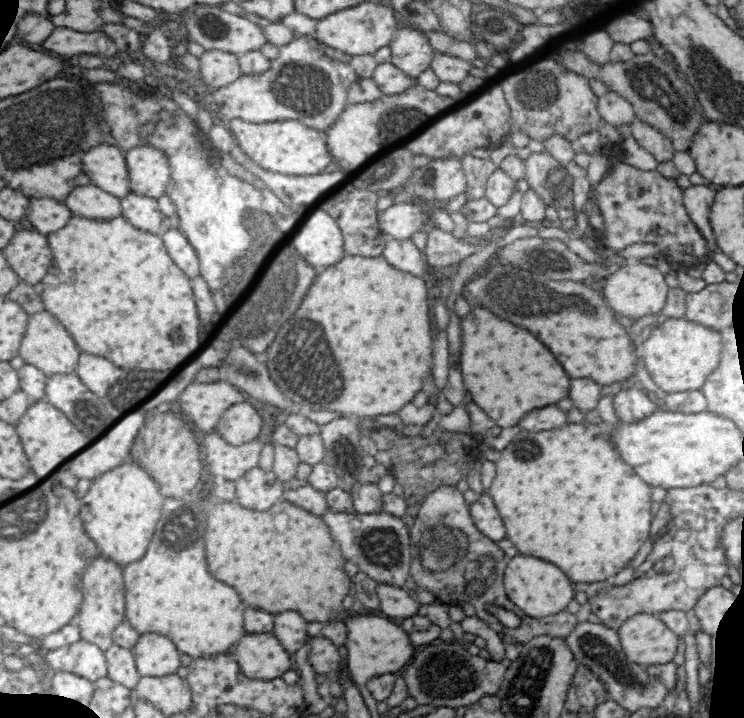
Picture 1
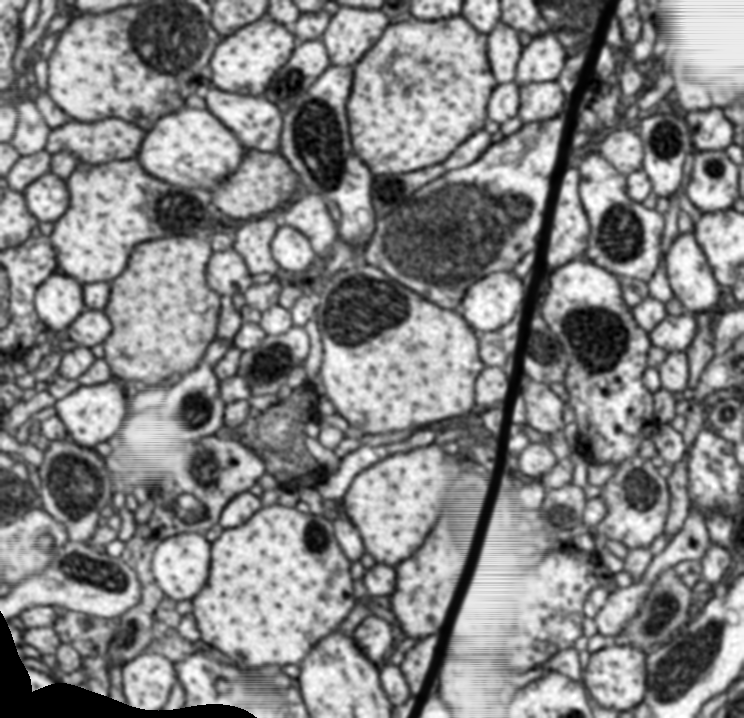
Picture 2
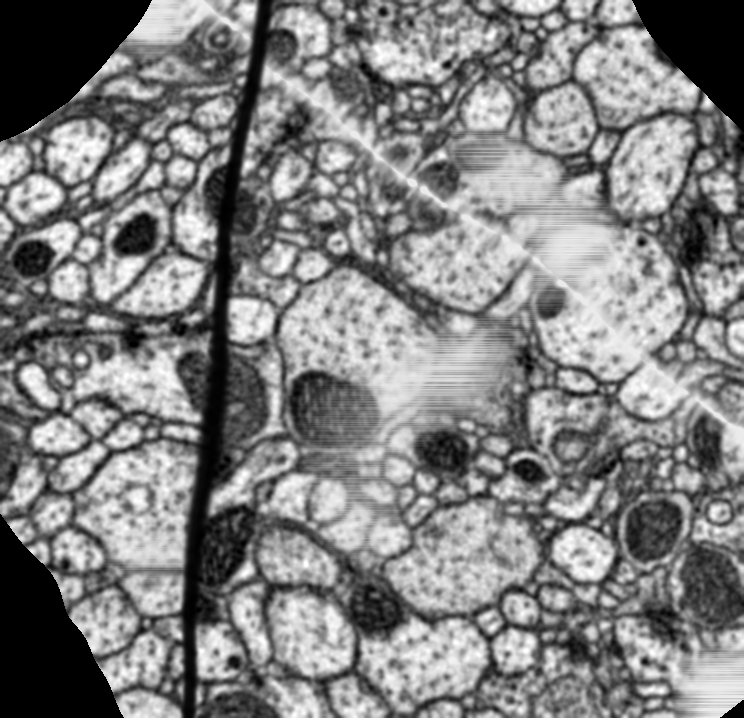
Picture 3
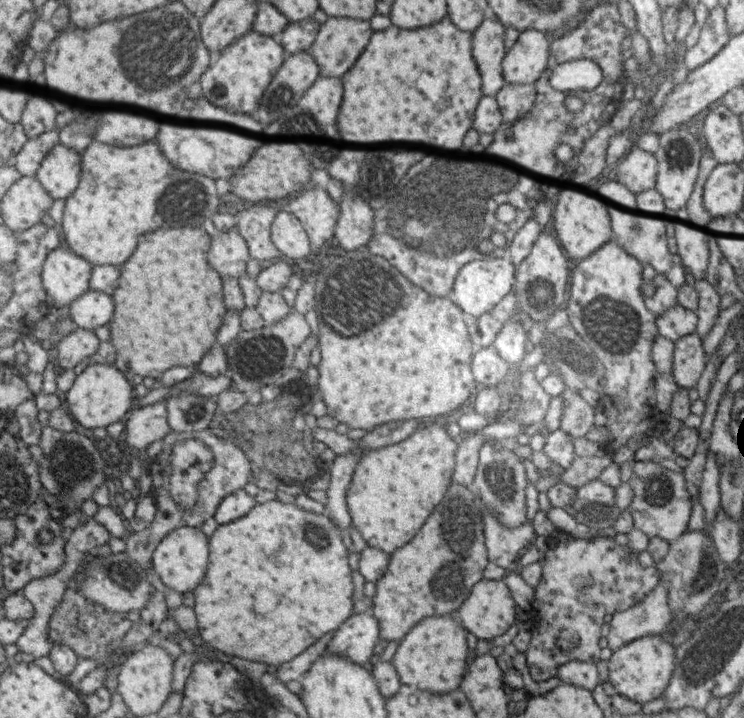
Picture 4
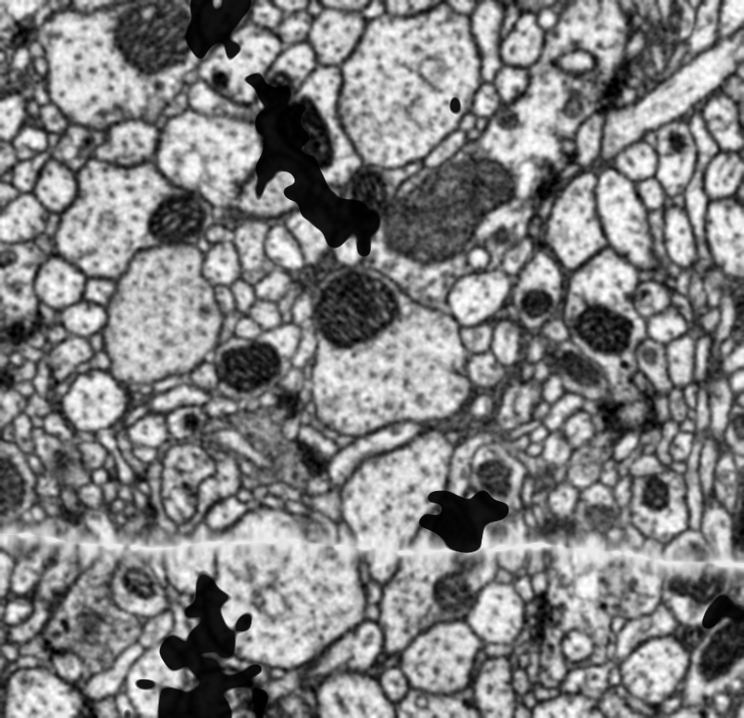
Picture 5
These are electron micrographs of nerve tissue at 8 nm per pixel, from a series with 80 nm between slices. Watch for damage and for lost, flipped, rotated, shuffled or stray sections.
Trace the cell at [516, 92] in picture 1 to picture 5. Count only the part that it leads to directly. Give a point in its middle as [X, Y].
[657, 509]

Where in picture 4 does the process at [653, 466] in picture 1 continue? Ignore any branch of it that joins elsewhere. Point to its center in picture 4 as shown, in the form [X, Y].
[349, 713]

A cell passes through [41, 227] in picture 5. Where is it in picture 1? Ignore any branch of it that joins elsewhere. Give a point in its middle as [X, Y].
[172, 693]

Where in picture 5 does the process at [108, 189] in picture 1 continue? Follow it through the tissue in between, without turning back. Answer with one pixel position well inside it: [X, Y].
[522, 46]

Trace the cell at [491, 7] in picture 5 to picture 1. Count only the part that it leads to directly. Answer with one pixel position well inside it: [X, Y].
[86, 202]

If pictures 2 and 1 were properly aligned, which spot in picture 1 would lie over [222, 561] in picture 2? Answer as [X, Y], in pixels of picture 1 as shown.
[539, 542]

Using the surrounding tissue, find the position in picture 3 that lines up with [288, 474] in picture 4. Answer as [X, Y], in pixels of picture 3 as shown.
[516, 357]

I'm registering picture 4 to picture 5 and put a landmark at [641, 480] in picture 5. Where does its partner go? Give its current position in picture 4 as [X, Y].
[649, 476]

